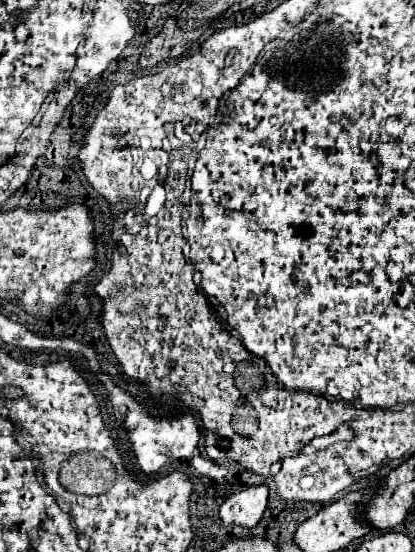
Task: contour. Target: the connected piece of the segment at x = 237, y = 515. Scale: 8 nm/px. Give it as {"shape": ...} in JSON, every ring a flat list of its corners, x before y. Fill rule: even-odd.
{"shape":[[258,485,258,487,242,489,230,495,222,503,218,515,222,525,226,525,228,529,234,529,234,527,254,529,262,519,266,503,268,503,268,487]]}

